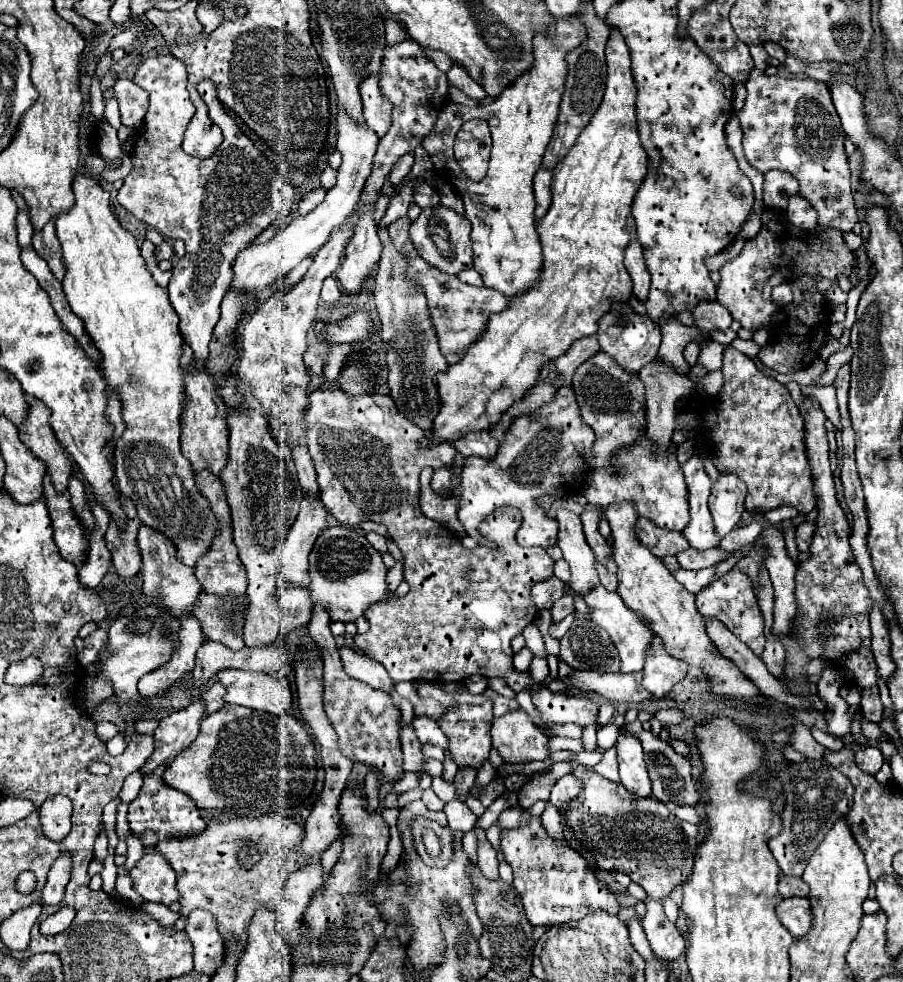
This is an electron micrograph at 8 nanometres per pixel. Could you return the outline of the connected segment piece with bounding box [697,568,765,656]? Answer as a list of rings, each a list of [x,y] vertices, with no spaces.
[[[733,568],[729,574],[719,578],[715,584],[703,588],[697,594],[697,610],[705,620],[715,618],[715,620],[723,622],[741,642],[745,642],[753,650],[755,656],[763,654],[763,648],[765,648],[763,614],[761,614],[761,610],[757,606],[755,594],[753,594],[753,582],[747,578],[747,574]]]

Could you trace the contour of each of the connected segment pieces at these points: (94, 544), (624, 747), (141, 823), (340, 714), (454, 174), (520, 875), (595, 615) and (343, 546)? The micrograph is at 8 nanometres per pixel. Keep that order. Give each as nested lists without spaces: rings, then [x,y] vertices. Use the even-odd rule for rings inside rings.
[[[95,502],[93,506],[93,516],[95,516],[95,528],[91,532],[91,550],[89,550],[89,560],[85,566],[79,568],[79,580],[87,588],[97,588],[97,584],[103,580],[105,572],[111,566],[111,556],[105,546],[105,532],[109,528],[109,514]]]
[[[621,736],[617,740],[617,758],[619,758],[621,784],[637,798],[649,798],[651,778],[645,766],[641,742],[635,736]]]
[[[165,766],[155,770],[155,774],[147,774],[139,796],[129,804],[129,814],[127,814],[129,830],[143,842],[145,848],[155,848],[161,840],[169,840],[169,838],[197,836],[205,828],[205,820],[201,818],[191,798],[183,792],[171,790],[169,786],[163,786],[163,780],[161,780],[163,772],[165,772]]]
[[[313,610],[307,628],[311,638],[323,652],[323,664],[325,664],[323,702],[325,702],[325,712],[337,732],[339,748],[343,756],[347,756],[351,762],[359,762],[373,770],[379,770],[387,778],[387,782],[399,782],[403,776],[403,754],[399,742],[399,728],[401,728],[399,704],[391,694],[383,690],[375,690],[365,682],[359,682],[343,670],[335,638],[329,630],[329,622],[331,620],[327,618],[325,610]]]
[[[581,16],[573,20],[557,20],[547,34],[533,38],[535,62],[527,74],[505,88],[501,96],[489,106],[463,106],[447,104],[439,114],[435,130],[423,140],[425,152],[435,158],[435,164],[445,170],[449,184],[459,188],[465,204],[465,216],[473,224],[473,266],[481,274],[487,288],[511,298],[527,292],[541,274],[541,244],[535,230],[535,200],[533,200],[533,176],[541,166],[541,158],[551,140],[553,126],[559,114],[559,102],[565,82],[565,56],[579,46],[585,36]],[[471,118],[485,118],[493,136],[493,152],[487,178],[479,184],[465,178],[461,166],[453,158],[453,140],[459,126]]]
[[[523,814],[519,828],[503,830],[501,850],[505,854],[505,860],[513,868],[513,886],[521,894],[525,914],[533,922],[533,926],[581,920],[595,910],[603,910],[613,916],[619,912],[621,904],[617,896],[597,880],[587,860],[579,852],[575,852],[565,840],[551,838],[545,832],[539,816],[535,818]]]
[[[593,590],[593,594],[585,596],[585,602],[591,606],[591,618],[597,626],[601,626],[613,640],[613,644],[617,646],[619,658],[621,658],[621,672],[635,672],[635,670],[643,670],[645,664],[645,654],[651,646],[651,630],[639,620],[639,616],[633,610],[627,610],[627,606],[623,604],[623,600],[619,598],[619,594],[611,594],[607,590]]]
[[[343,526],[327,528],[319,534],[309,554],[309,586],[311,602],[323,606],[329,618],[335,622],[355,622],[363,616],[363,610],[375,602],[381,602],[387,594],[387,568],[381,554],[369,546],[359,530],[349,530]]]

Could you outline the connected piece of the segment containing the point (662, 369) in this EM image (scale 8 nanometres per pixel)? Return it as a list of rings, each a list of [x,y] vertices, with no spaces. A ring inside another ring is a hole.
[[[653,360],[651,364],[647,364],[641,372],[639,378],[645,384],[645,402],[647,402],[647,436],[661,448],[667,450],[669,442],[671,442],[671,434],[673,434],[673,426],[675,426],[675,402],[679,400],[679,396],[689,396],[693,390],[693,382],[689,378],[683,378],[681,374],[675,374],[671,370],[671,366],[667,366],[665,362],[657,362]]]

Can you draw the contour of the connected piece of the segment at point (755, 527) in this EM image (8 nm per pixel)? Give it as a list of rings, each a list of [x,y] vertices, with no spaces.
[[[751,522],[751,524],[745,526],[745,528],[733,528],[731,534],[727,534],[727,536],[721,540],[719,548],[735,552],[735,550],[739,550],[739,548],[743,548],[743,546],[747,546],[747,544],[753,544],[753,542],[759,538],[759,534],[761,534],[761,524],[759,524],[759,522]]]

